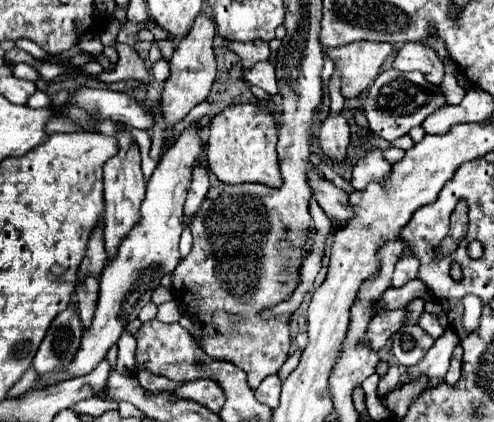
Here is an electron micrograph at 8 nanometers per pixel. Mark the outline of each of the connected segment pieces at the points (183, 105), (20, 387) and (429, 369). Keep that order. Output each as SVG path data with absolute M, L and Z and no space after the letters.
M198 15L190 33L178 43L170 59L170 77L164 81L160 111L166 121L166 131L172 131L178 121L182 121L192 107L204 101L210 93L212 81L216 77L216 59L214 59L214 21L206 15Z
M28 369L28 371L22 375L22 379L20 379L20 381L18 381L18 383L16 383L16 385L14 385L10 391L8 391L8 397L12 399L14 395L26 393L26 391L28 391L28 389L34 385L34 381L36 381L36 373L32 373L32 371Z
M448 327L446 333L436 339L436 343L432 345L432 349L424 355L424 359L422 359L416 367L410 367L410 375L412 375L414 379L418 379L418 375L424 373L424 375L428 375L428 377L438 377L438 379L442 379L444 373L448 371L452 351L454 351L454 347L456 347L458 343L460 343L458 333L456 333L452 327Z

